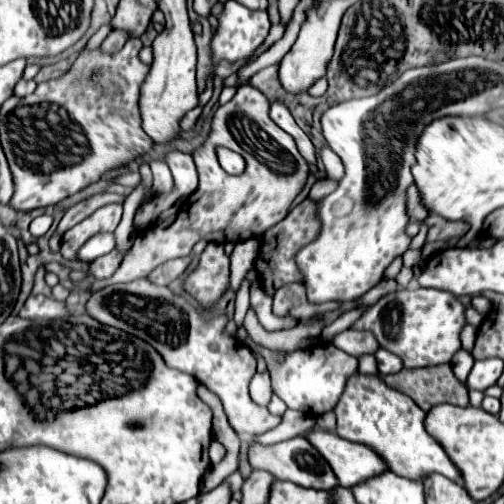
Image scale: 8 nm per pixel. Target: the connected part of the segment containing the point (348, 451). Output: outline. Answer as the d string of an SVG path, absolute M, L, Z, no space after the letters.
M318 429L308 431L306 439L328 461L342 487L352 487L388 469L386 463L372 449L360 443L346 441L336 433Z

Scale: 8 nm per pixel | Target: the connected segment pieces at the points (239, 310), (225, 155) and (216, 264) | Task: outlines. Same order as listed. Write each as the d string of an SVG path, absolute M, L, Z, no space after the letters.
M244 281L242 287L240 287L240 291L238 291L238 295L236 295L236 313L234 313L234 321L236 321L238 327L242 325L244 315L246 315L246 311L248 311L248 307L250 307L248 291L250 291L250 285L248 285L248 281Z
M219 147L217 149L217 157L222 169L226 173L240 175L244 171L244 159L238 153L234 153L234 151L230 151L226 147Z
M208 243L202 251L198 267L188 273L182 289L192 295L204 309L210 309L228 289L230 257L224 253L224 245Z

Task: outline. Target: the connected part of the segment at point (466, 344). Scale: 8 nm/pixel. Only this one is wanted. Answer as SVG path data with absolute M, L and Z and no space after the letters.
M468 323L468 325L462 329L462 337L460 337L460 341L462 341L462 349L472 351L472 347L474 347L474 339L476 339L476 327Z

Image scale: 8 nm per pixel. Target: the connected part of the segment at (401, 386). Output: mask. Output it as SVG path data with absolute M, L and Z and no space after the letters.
M450 363L424 369L402 369L394 375L384 375L384 383L412 397L422 411L430 411L430 407L438 403L468 405L468 389L452 375Z

